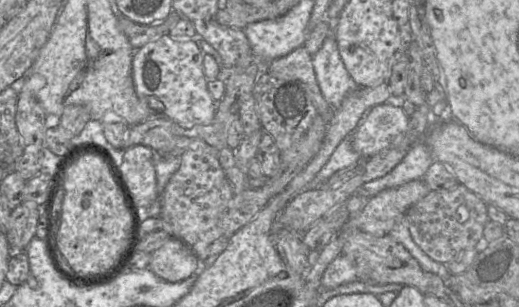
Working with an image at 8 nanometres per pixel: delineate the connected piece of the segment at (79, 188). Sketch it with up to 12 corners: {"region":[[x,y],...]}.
{"region":[[109,162],[65,166],[56,248],[80,274],[124,250],[130,209]]}

